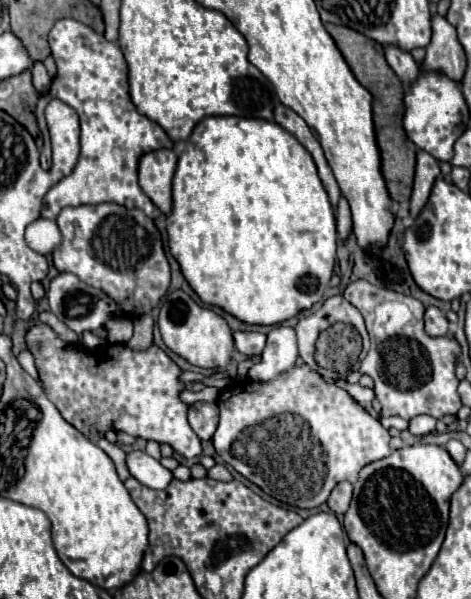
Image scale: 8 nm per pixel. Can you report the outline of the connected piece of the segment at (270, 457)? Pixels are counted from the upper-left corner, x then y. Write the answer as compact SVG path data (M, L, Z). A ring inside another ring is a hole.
M308 364L296 366L276 382L234 382L220 394L218 408L220 424L212 438L216 452L266 494L296 508L316 508L324 504L338 482L346 480L354 484L366 464L390 456L390 434L380 420L366 410L366 404L354 400L348 390L338 388ZM312 384L316 390L310 390Z

